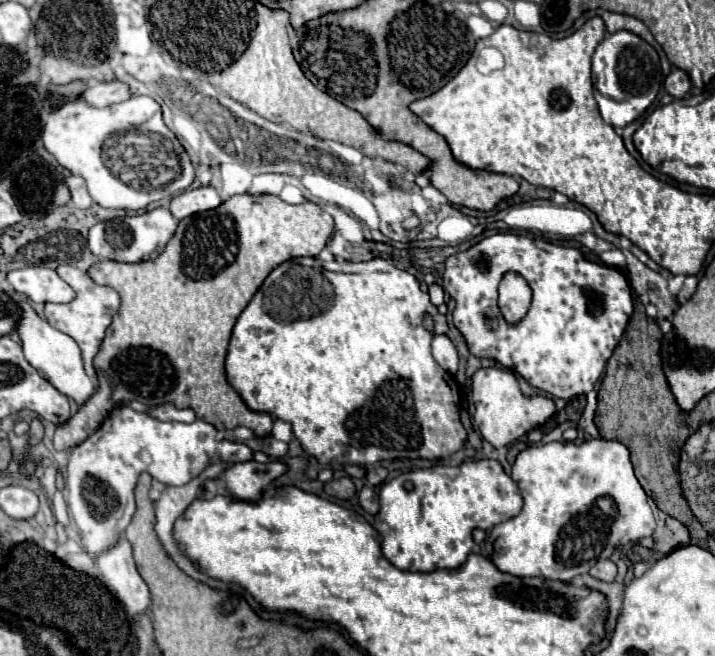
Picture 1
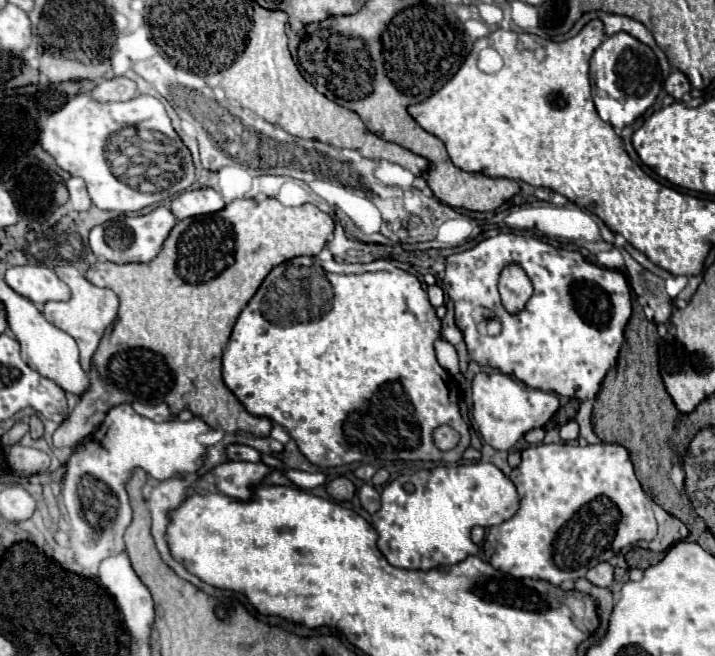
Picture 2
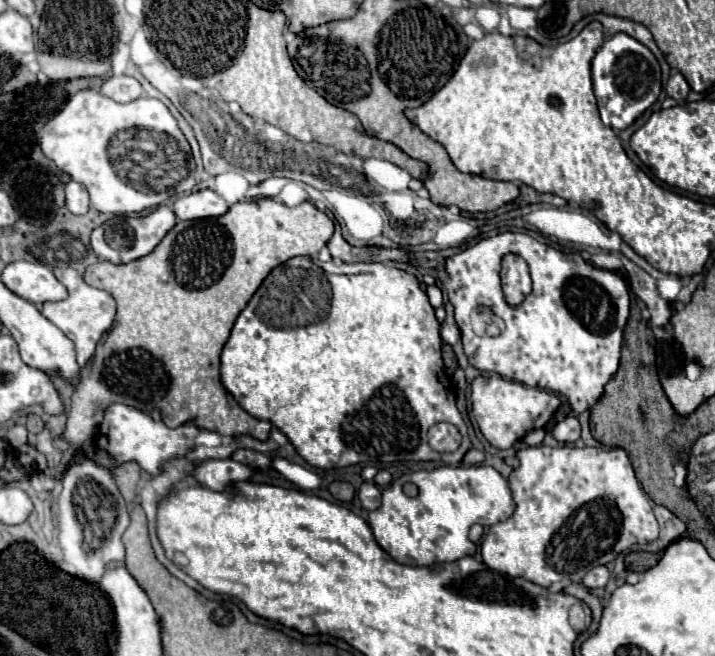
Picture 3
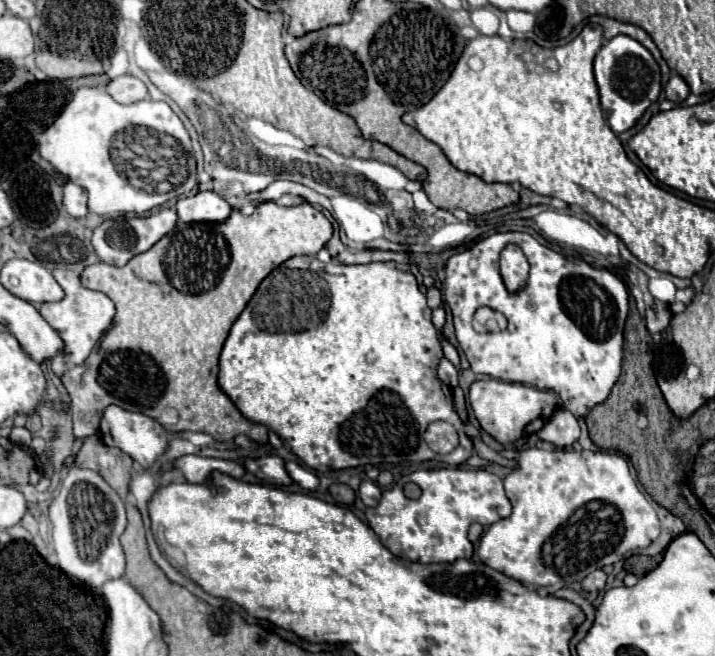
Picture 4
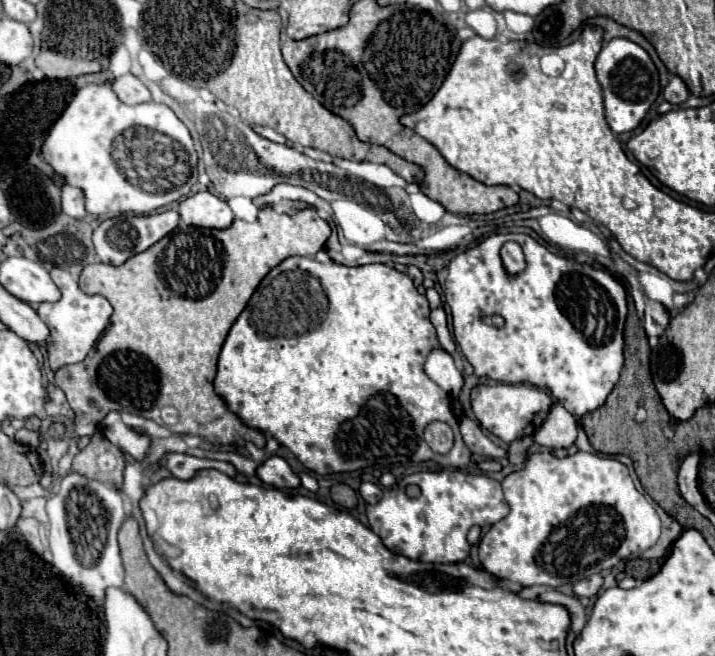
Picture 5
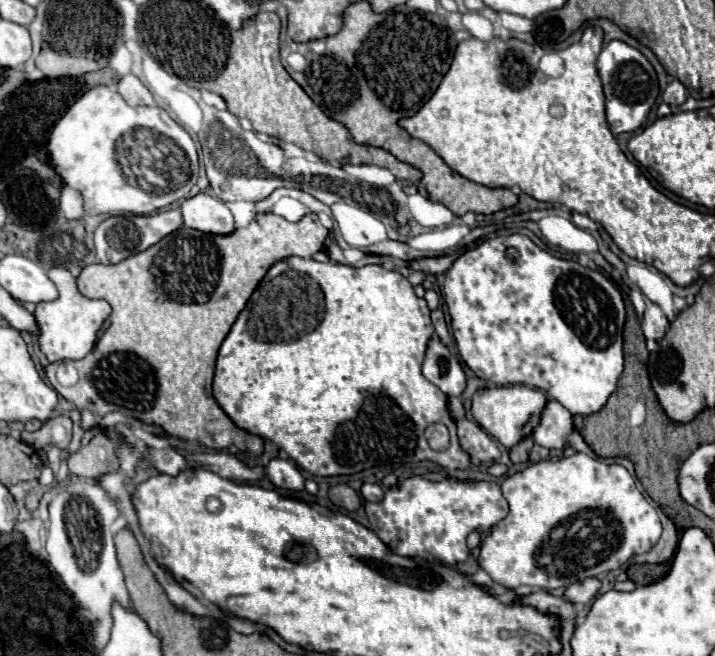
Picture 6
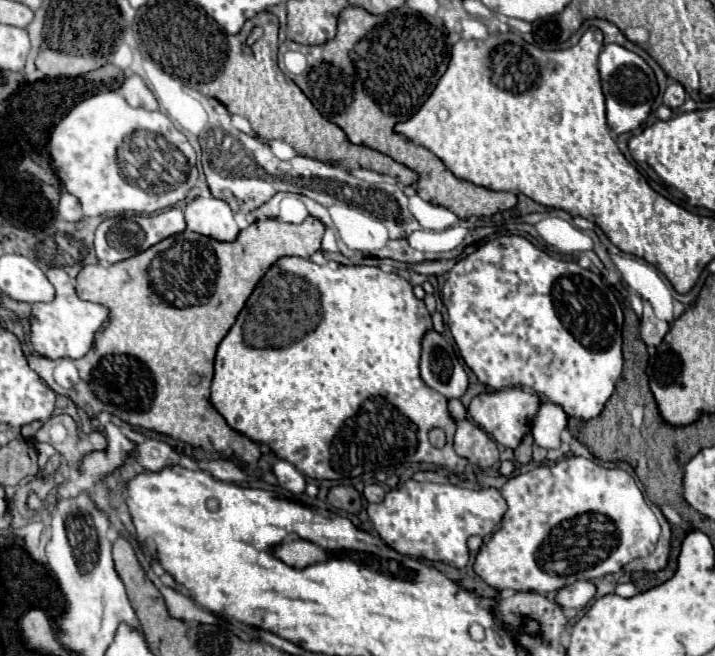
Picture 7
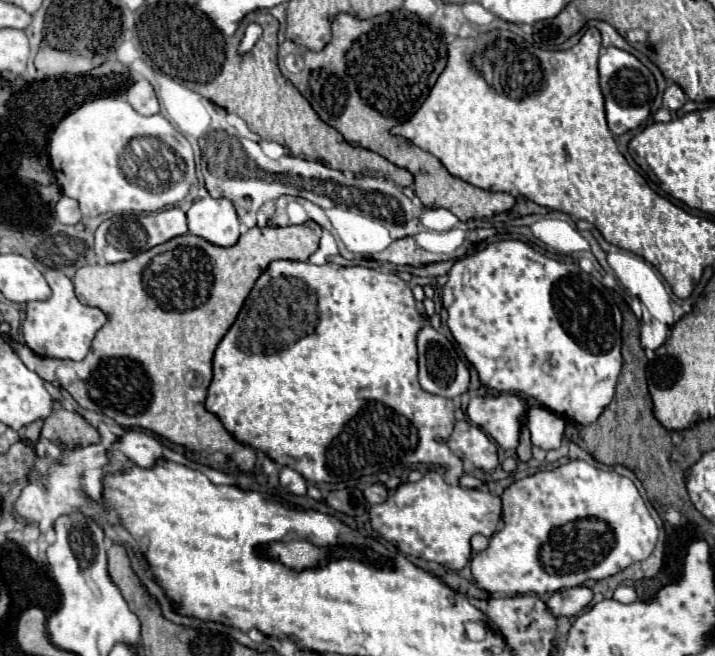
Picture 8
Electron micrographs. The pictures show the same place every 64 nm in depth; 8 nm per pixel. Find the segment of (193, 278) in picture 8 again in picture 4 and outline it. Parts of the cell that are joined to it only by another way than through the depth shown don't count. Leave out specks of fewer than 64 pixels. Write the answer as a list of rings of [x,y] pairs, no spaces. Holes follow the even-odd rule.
[[[262,202],[250,218],[234,210],[222,224],[178,222],[172,232],[154,244],[154,248],[134,256],[122,268],[104,262],[86,266],[80,278],[82,286],[104,292],[114,302],[116,314],[112,328],[102,336],[98,350],[94,350],[84,364],[72,366],[62,374],[62,384],[72,398],[74,434],[78,438],[92,436],[100,426],[104,408],[110,404],[128,412],[140,412],[154,420],[160,418],[160,412],[166,406],[172,406],[180,412],[178,424],[172,426],[174,432],[204,432],[216,442],[244,434],[264,446],[268,442],[266,426],[246,420],[232,400],[218,388],[218,356],[234,320],[244,310],[258,284],[292,256],[316,256],[330,236],[332,224],[312,204],[302,202],[294,208],[282,208],[276,202]]]

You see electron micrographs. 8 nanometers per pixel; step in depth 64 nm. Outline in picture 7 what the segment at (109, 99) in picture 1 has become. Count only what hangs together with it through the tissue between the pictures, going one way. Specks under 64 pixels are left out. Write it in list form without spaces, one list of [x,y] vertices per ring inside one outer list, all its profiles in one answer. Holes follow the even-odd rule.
[[[130,76],[126,78],[126,82],[120,88],[122,96],[126,98],[126,102],[134,108],[142,106],[144,110],[158,110],[158,102],[154,98],[154,94],[150,92],[150,88],[146,86],[146,82],[140,76]]]

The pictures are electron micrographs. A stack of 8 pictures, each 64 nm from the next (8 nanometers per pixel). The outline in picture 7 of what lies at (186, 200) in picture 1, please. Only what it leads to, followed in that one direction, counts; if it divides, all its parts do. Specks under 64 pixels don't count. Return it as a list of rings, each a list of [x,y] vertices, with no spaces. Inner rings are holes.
[[[194,198],[184,208],[188,230],[214,238],[218,242],[234,242],[240,228],[228,202],[218,198]]]

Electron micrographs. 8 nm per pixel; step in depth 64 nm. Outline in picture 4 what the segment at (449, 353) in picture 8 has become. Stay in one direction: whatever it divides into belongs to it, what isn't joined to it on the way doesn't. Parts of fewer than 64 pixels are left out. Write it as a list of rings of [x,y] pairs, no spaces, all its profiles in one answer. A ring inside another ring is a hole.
[[[440,358],[440,362],[436,364],[436,376],[440,382],[444,382],[450,388],[458,386],[458,370],[448,358]]]

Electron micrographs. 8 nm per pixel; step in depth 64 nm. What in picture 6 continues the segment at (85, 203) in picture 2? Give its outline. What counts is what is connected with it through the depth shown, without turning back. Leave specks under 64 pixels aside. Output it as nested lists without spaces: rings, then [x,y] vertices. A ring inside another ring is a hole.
[[[64,186],[62,188],[62,198],[60,198],[60,212],[68,220],[80,220],[84,216],[82,196],[78,196],[78,192],[74,192],[72,188]]]

